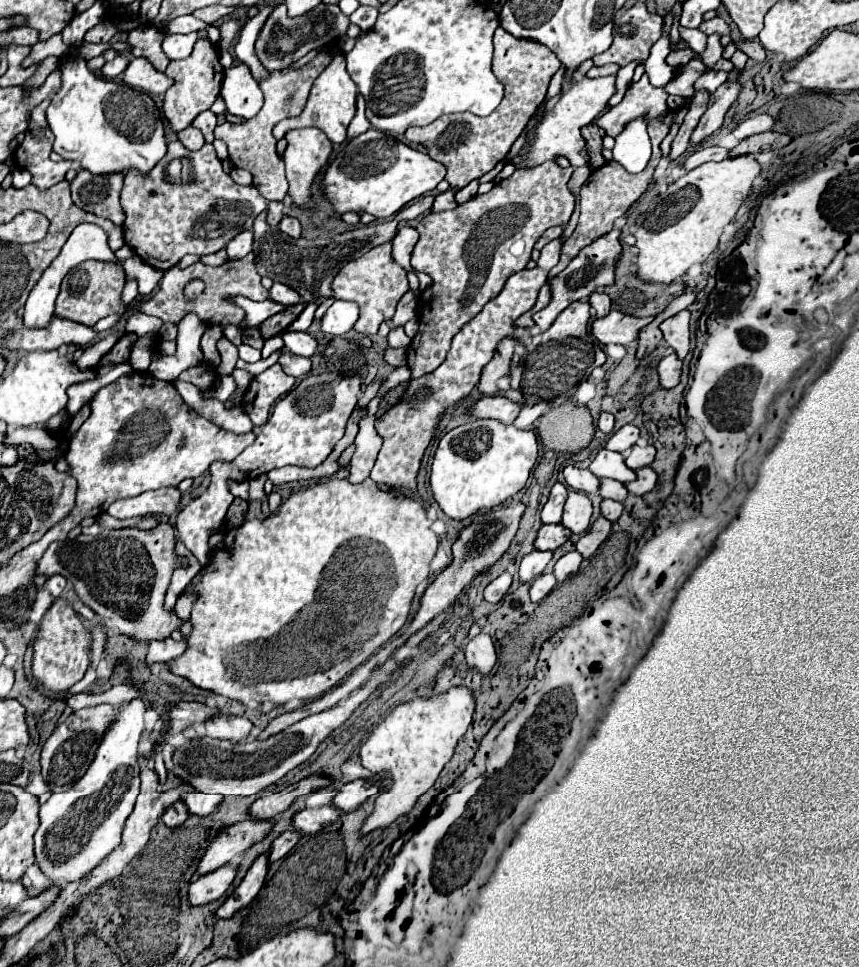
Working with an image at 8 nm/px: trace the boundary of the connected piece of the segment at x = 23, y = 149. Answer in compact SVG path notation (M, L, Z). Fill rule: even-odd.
M50 99L42 101L34 111L30 119L30 127L26 131L24 143L14 151L14 159L18 167L24 167L32 173L32 183L40 189L46 191L48 187L64 181L66 171L72 169L70 161L54 163L50 161L50 151L52 151L52 131L46 121L46 109L48 109Z

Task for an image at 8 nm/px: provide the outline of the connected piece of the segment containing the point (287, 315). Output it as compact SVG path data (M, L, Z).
M298 303L298 305L292 305L292 307L286 307L284 311L280 311L278 315L272 315L270 319L266 319L262 325L260 325L260 335L264 339L270 339L274 337L276 333L284 331L300 313L304 311L304 303Z

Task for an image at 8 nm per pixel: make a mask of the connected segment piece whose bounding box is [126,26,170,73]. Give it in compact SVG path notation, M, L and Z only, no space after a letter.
M139 26L129 32L126 42L134 47L136 57L148 59L152 65L156 65L156 69L160 73L164 73L170 61L166 59L164 51L160 47L162 41L164 41L163 33L157 33L157 30L153 27Z

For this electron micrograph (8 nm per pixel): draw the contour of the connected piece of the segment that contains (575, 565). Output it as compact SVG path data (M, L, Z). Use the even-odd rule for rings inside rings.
M570 551L564 557L560 557L556 567L554 567L554 575L556 575L558 583L564 583L570 577L578 575L580 573L580 563L582 563L582 557L576 551Z

